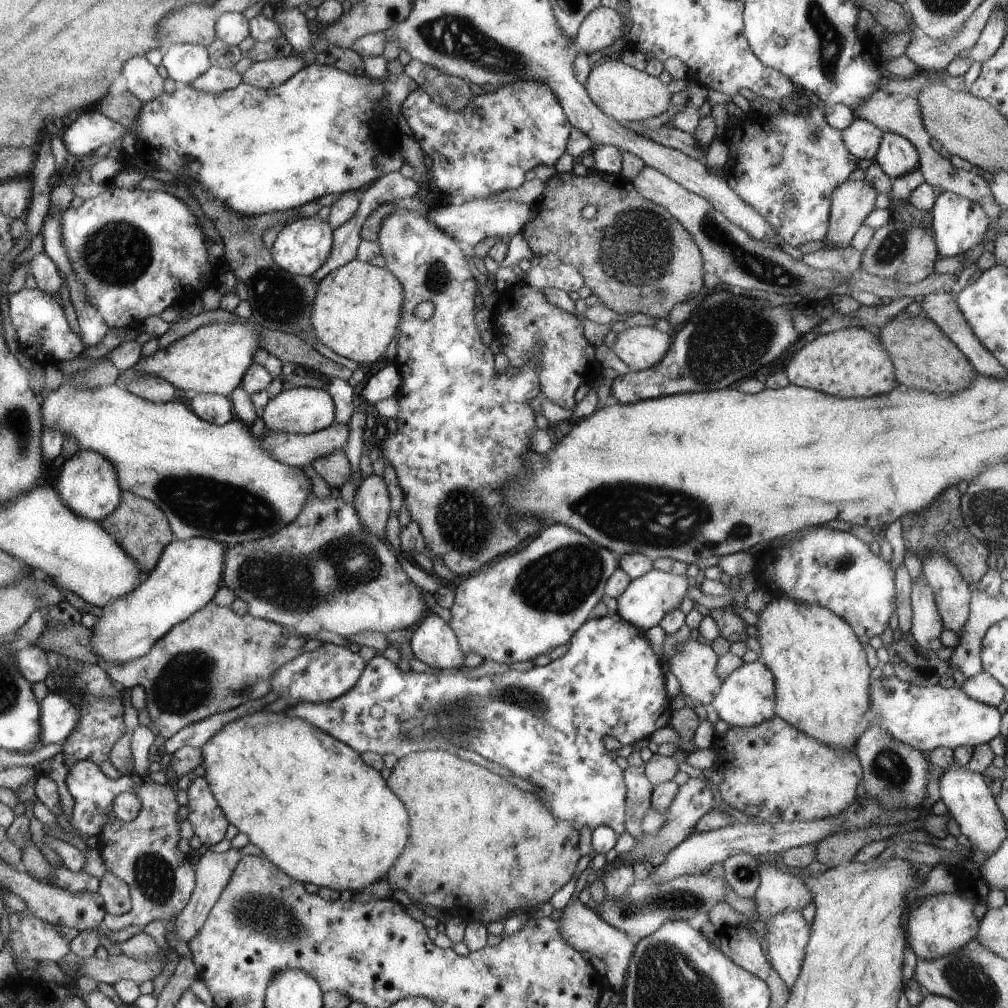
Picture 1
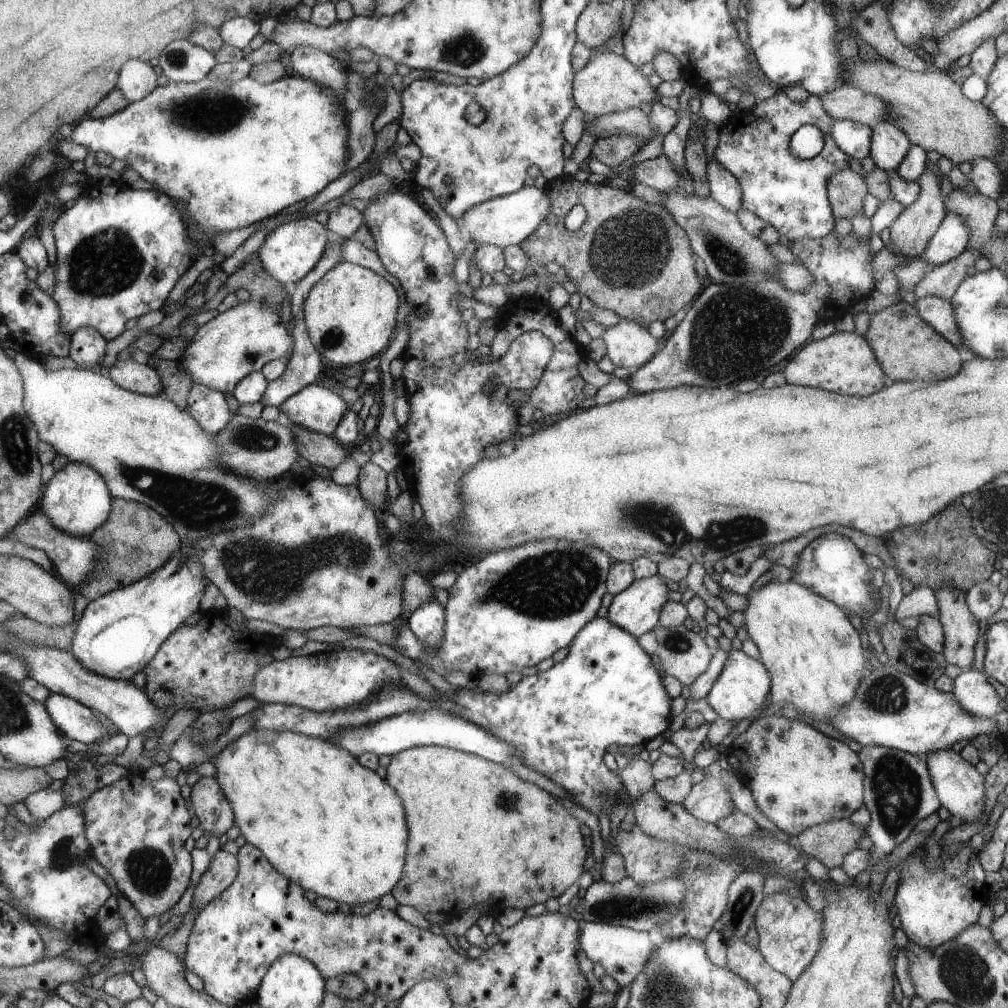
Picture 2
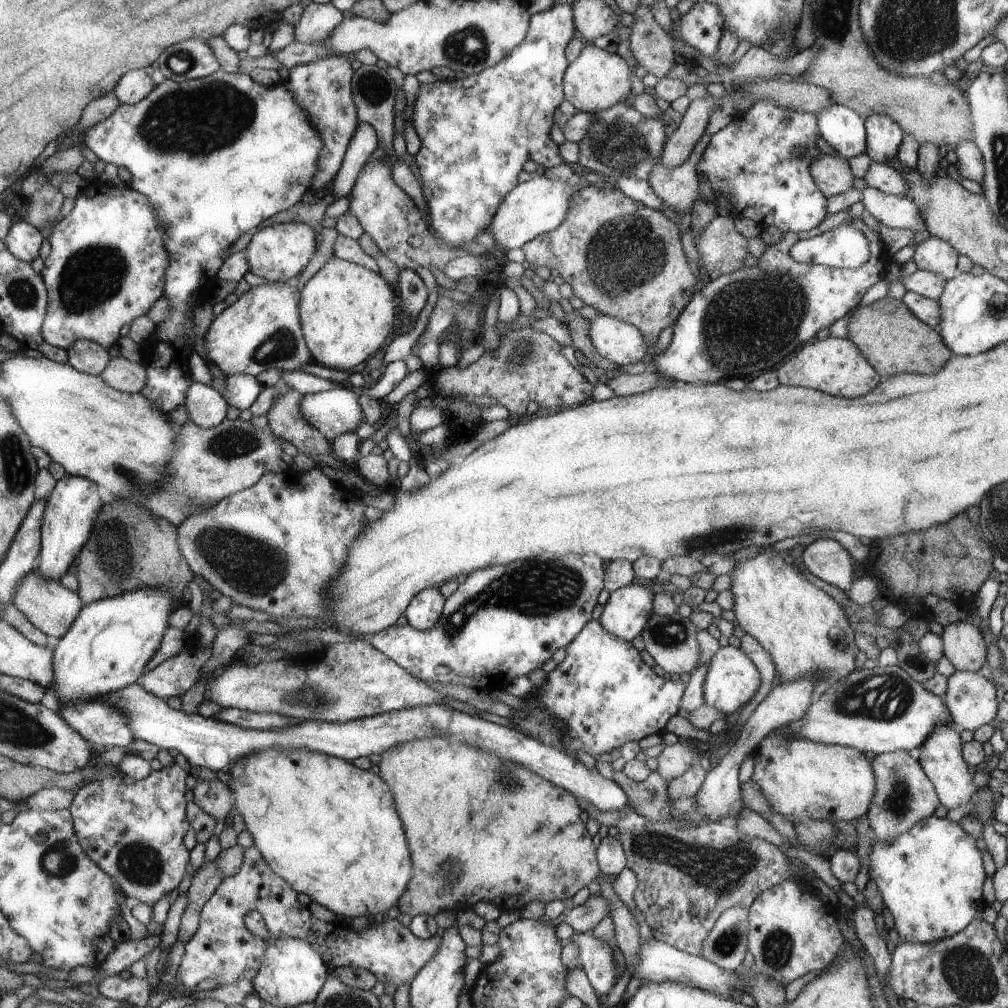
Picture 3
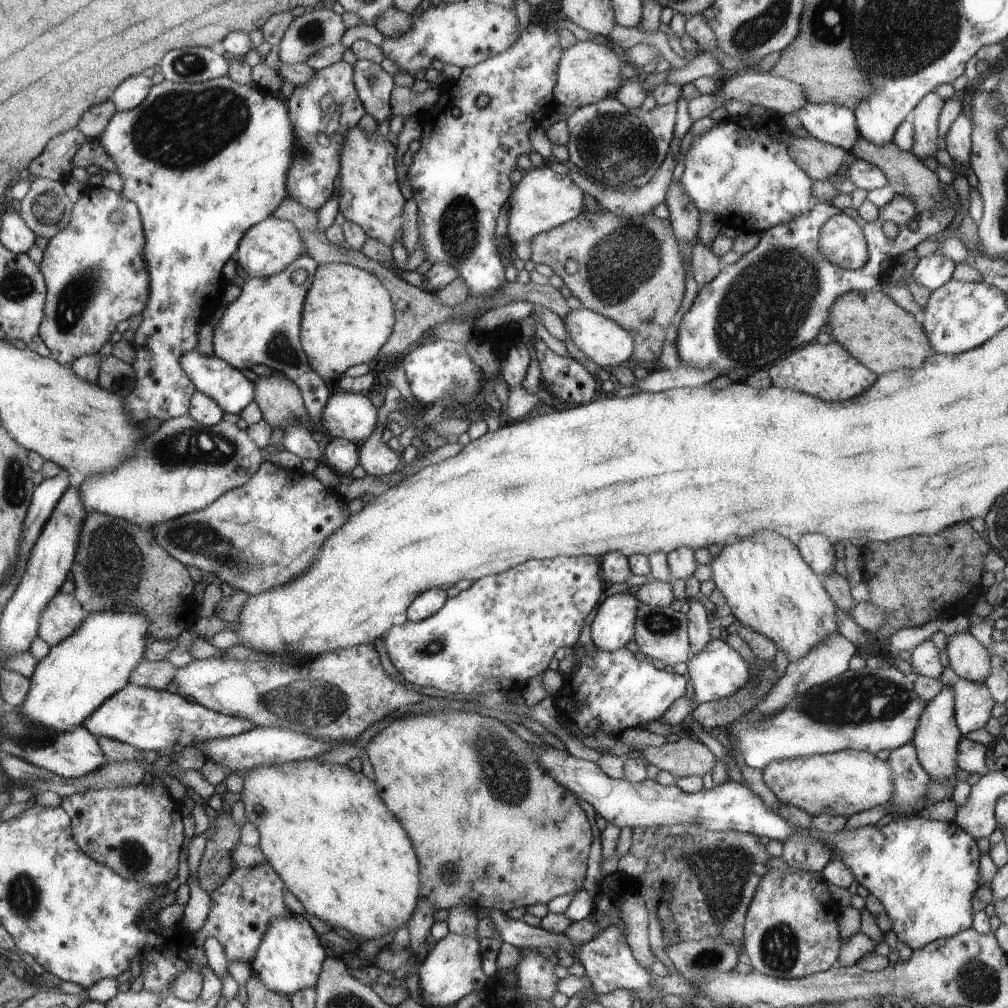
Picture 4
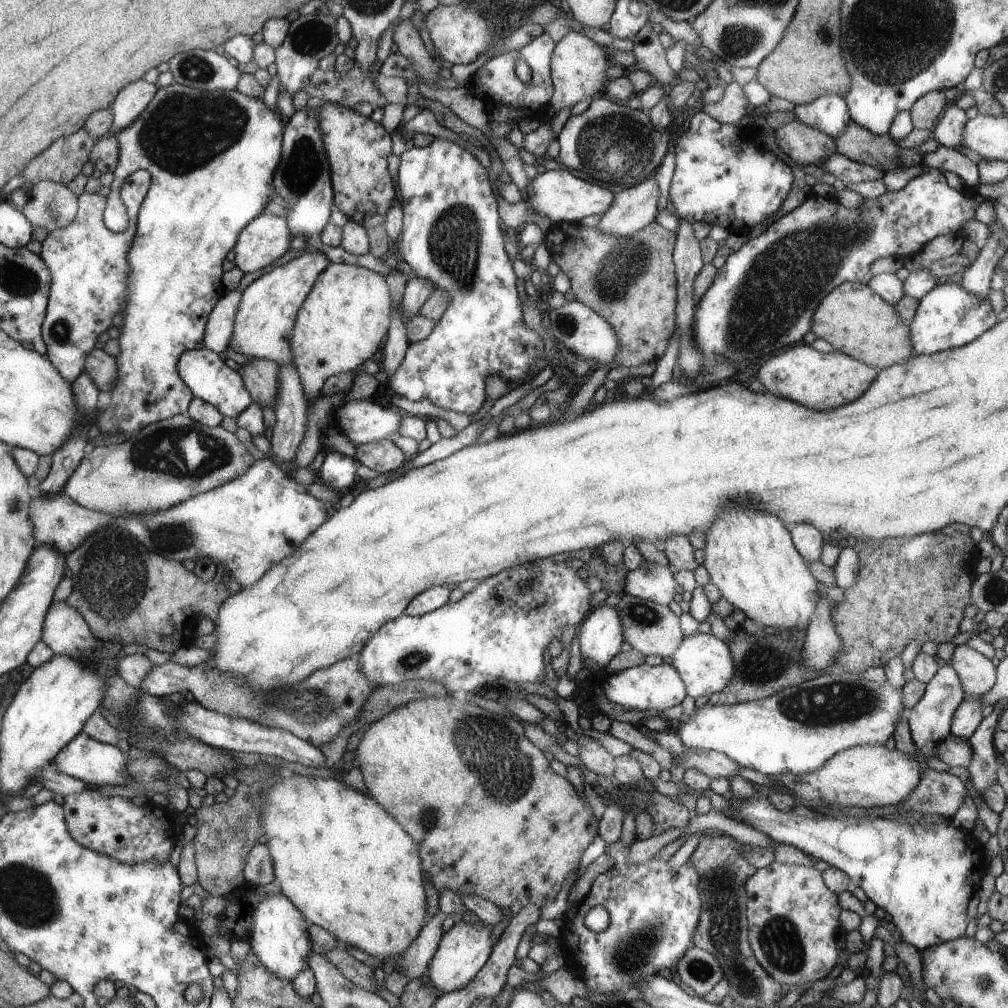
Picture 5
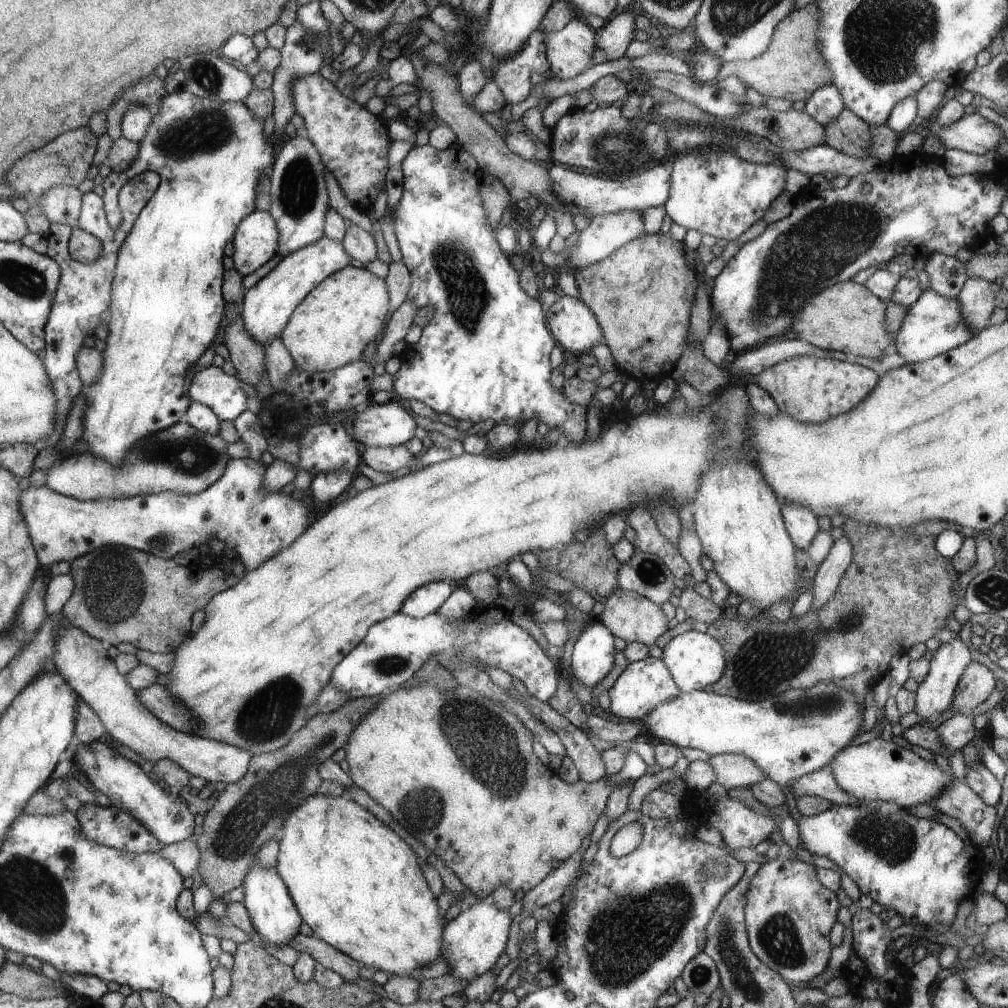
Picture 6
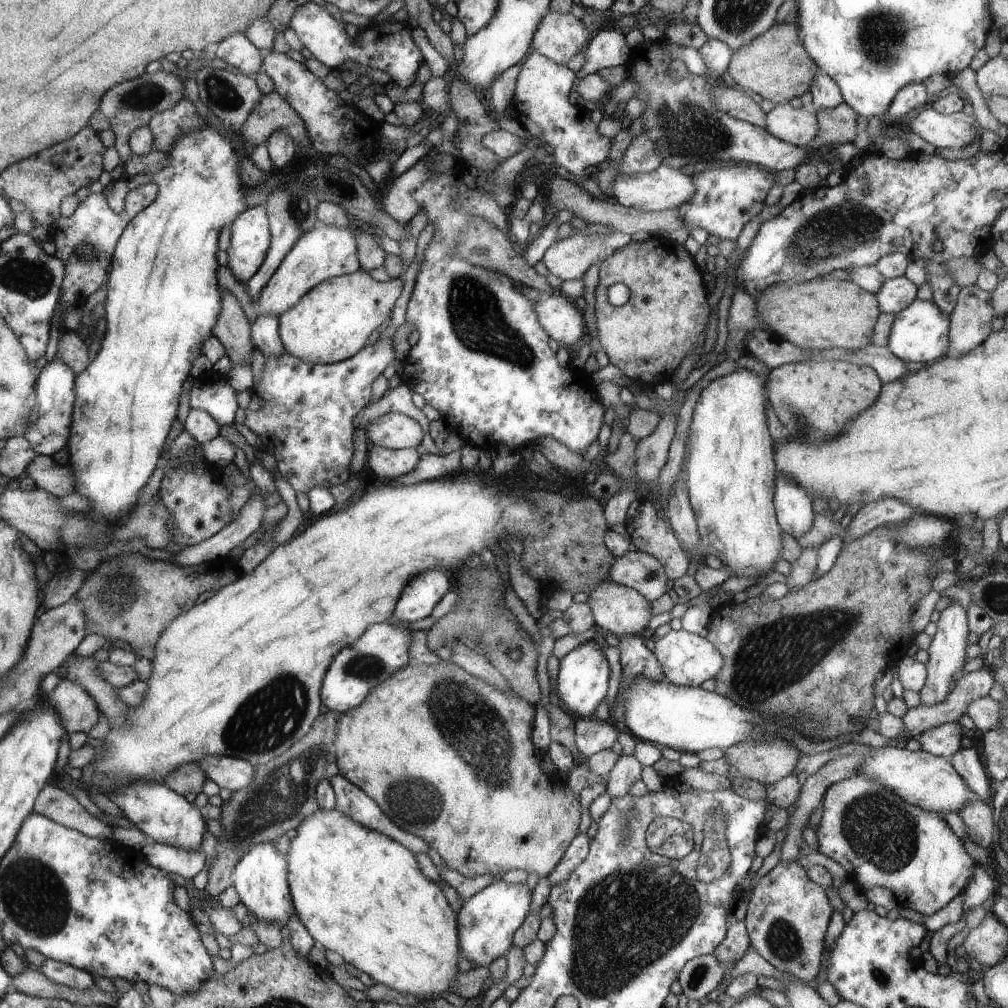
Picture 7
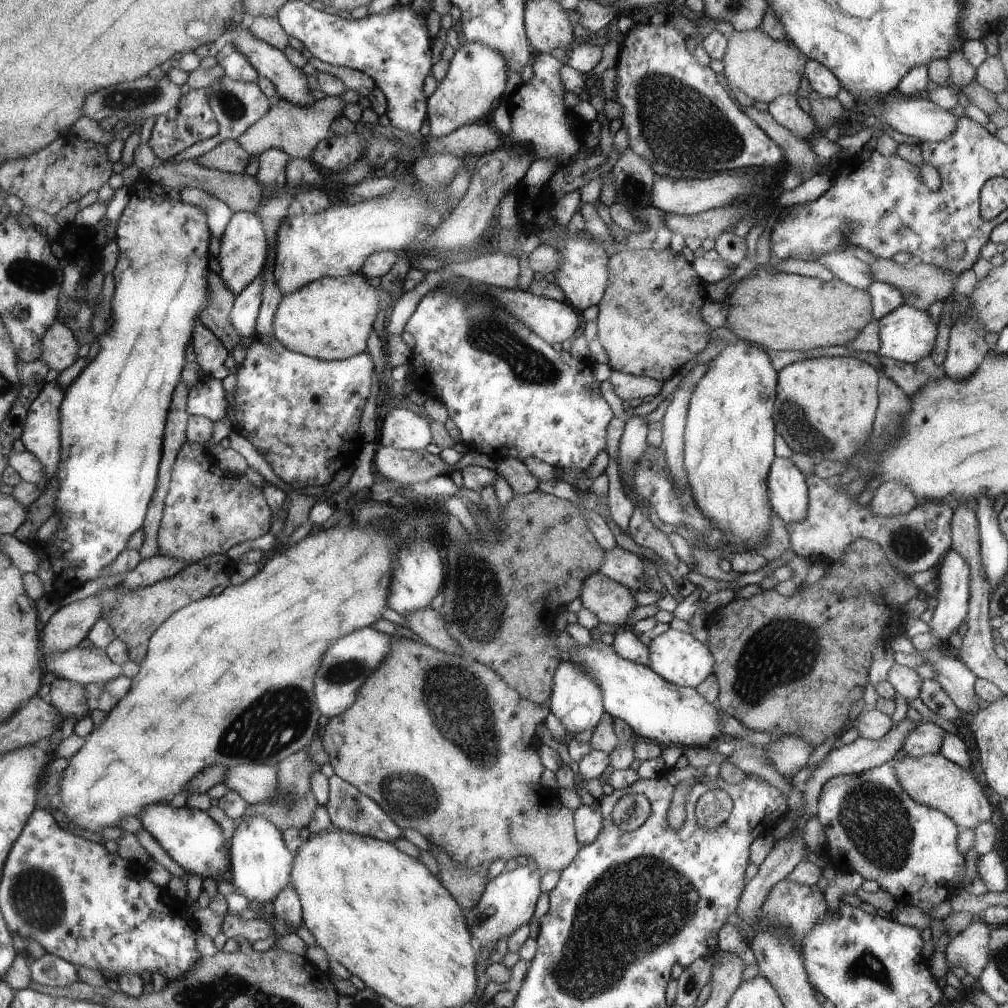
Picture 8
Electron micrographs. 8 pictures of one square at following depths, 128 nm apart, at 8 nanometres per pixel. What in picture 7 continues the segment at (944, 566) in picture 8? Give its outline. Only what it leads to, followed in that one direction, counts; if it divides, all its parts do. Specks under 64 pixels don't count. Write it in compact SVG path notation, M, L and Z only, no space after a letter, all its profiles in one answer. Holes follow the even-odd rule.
M957 601L950 602L948 607L940 614L936 626L938 626L938 630L932 637L931 645L927 649L929 654L928 662L925 664L927 679L919 692L920 702L924 705L935 705L944 702L951 691L953 677L964 668L964 662L968 662L968 658L966 659L969 634L967 611Z

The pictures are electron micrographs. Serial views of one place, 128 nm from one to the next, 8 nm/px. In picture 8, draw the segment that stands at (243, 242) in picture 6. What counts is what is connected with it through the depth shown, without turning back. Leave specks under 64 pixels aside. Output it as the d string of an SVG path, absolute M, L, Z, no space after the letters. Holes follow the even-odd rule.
M238 211L228 222L220 241L220 254L215 259L220 266L220 278L232 290L234 295L242 292L256 276L265 268L268 262L269 237L266 236L265 225L258 214L250 211Z

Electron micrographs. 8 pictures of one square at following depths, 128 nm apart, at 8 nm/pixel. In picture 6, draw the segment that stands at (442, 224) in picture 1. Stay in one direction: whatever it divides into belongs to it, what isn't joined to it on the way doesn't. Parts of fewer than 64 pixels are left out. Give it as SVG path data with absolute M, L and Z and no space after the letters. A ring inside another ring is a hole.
M654 162L654 166L645 172L640 170L622 180L612 180L612 178L600 178L600 176L592 176L592 174L576 173L571 169L563 168L562 165L555 164L548 170L548 178L550 178L550 182L554 182L554 192L562 204L576 206L595 217L626 210L643 213L648 208L664 206L670 197L672 168L670 168L670 164Z

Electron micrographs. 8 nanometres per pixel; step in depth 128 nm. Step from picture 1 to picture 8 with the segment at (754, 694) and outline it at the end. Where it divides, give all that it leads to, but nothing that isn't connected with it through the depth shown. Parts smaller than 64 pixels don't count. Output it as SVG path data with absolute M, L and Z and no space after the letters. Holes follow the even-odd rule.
M669 629L653 636L649 645L649 667L664 680L681 687L696 688L716 670L716 661L708 645L698 641L693 633Z

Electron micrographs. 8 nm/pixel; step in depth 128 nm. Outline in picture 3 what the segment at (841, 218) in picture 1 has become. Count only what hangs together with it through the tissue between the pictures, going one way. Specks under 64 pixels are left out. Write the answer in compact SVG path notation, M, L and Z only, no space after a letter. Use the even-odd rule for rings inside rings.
M820 152L810 162L810 172L824 195L832 197L852 190L854 176L847 160Z

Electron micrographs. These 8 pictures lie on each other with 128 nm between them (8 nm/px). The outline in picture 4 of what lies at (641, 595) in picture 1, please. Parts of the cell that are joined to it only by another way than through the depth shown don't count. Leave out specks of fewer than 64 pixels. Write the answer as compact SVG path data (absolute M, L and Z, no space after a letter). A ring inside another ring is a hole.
M620 592L606 597L590 624L593 645L606 652L625 647L634 638L640 604L634 593Z

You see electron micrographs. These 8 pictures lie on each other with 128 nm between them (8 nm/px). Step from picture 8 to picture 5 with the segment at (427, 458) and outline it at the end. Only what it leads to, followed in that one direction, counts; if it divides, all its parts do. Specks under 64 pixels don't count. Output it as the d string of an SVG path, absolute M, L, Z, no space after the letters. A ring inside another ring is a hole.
M391 439L372 441L355 447L356 460L379 474L395 472L405 461L404 452Z

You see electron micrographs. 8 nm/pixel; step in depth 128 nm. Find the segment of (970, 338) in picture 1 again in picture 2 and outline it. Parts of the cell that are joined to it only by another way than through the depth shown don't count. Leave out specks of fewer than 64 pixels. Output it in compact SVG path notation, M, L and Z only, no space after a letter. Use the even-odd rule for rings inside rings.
M926 296L916 298L913 306L920 314L921 320L932 326L946 341L949 341L957 349L966 349L961 342L955 313L948 300Z

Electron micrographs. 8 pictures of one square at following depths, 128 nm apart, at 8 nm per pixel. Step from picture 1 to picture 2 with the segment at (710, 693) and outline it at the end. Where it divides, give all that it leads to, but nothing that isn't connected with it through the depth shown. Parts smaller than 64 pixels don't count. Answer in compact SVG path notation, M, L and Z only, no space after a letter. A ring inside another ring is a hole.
M658 624L653 631L658 641L655 656L665 675L689 687L708 669L712 652L697 628L688 630L684 624L674 627Z

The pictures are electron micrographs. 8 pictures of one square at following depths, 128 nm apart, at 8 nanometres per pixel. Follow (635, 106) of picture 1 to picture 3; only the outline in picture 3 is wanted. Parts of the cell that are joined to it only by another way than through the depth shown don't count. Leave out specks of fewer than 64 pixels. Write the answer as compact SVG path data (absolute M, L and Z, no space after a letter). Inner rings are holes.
M588 44L582 49L565 72L565 100L570 102L580 112L600 112L616 106L630 94L630 68L625 57L619 54L608 54L607 50L600 50L594 44Z

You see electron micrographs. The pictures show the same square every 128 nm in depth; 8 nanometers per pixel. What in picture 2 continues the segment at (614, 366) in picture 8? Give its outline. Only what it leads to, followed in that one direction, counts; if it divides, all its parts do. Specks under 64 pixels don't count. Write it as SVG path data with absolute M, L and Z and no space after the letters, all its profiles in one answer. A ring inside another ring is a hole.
M564 175L548 182L544 190L553 204L553 210L547 220L519 245L520 249L538 265L558 263L576 286L577 293L588 297L595 307L612 310L620 319L648 328L652 322L664 323L701 295L705 278L694 272L695 253L690 250L689 236L663 206L640 200L622 182L592 185ZM576 205L584 206L587 220L577 232L570 232L565 228L564 218Z

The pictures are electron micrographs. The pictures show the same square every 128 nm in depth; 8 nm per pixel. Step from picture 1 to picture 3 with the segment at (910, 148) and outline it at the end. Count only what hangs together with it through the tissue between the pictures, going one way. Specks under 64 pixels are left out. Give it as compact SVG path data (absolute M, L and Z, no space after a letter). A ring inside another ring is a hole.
M870 114L865 118L867 155L878 164L888 164L897 158L898 148L905 139L901 125L886 114Z

